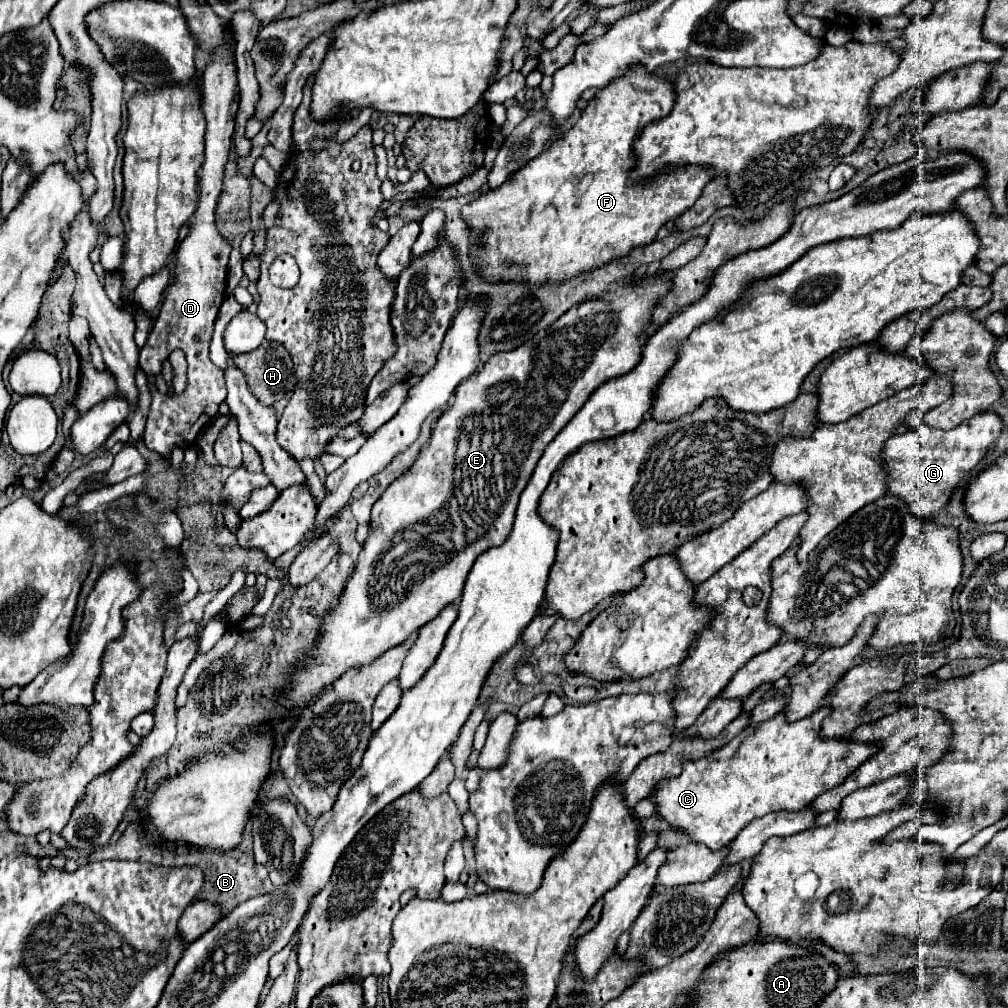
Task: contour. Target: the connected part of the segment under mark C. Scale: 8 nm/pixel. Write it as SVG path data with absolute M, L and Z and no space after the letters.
M822 707L796 723L786 723L784 715L778 713L760 725L748 726L716 753L710 753L700 761L686 761L680 777L664 781L652 793L656 815L670 827L686 833L692 841L716 851L728 847L736 835L756 817L774 811L800 811L808 807L820 793L844 783L844 777L848 777L852 769L858 769L864 757L872 755L872 745L844 745L842 739L822 739L820 723L828 711L828 707Z

